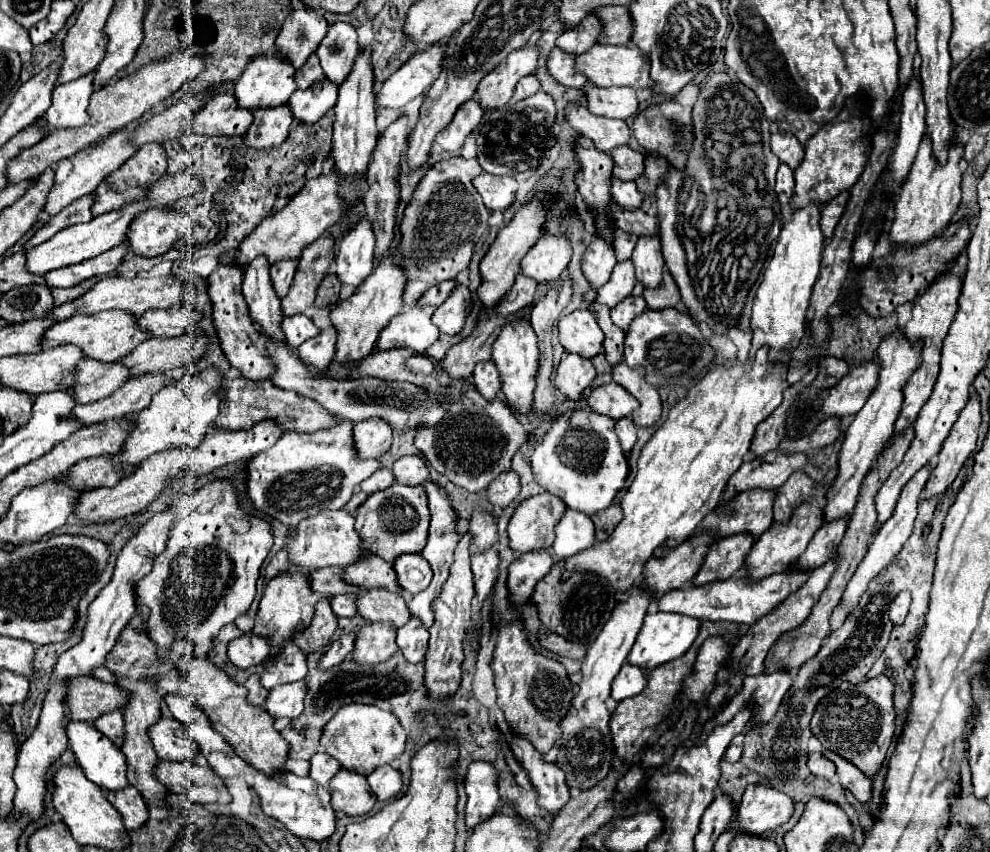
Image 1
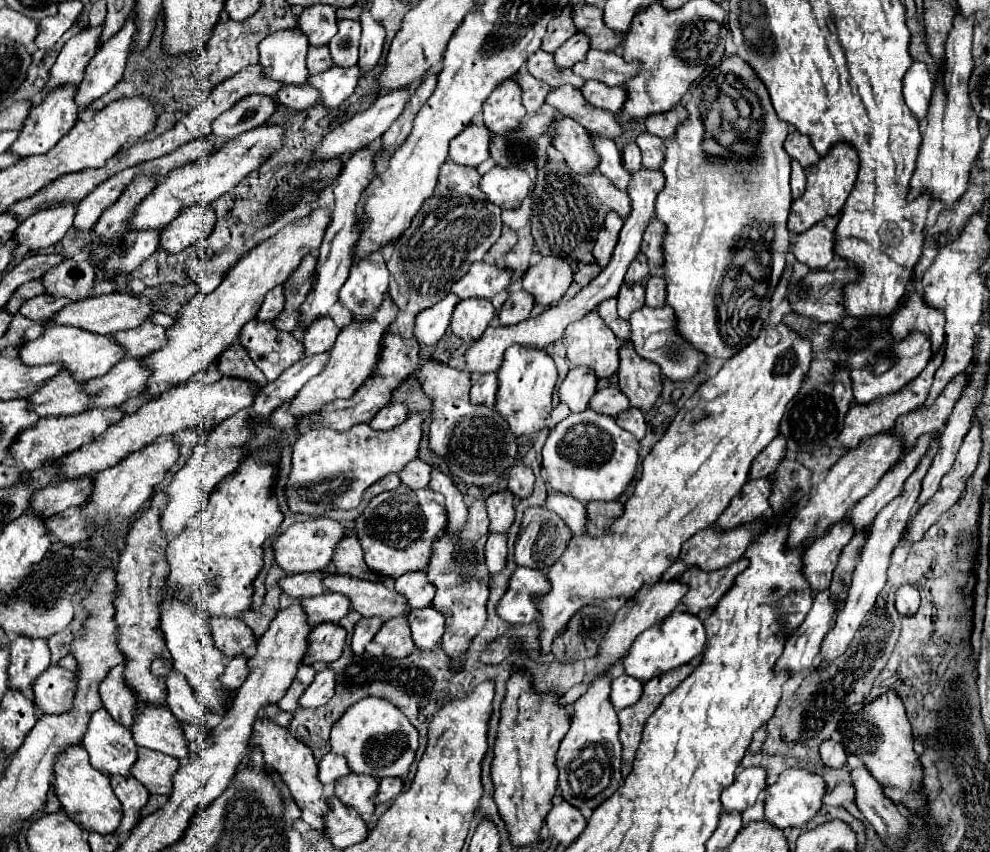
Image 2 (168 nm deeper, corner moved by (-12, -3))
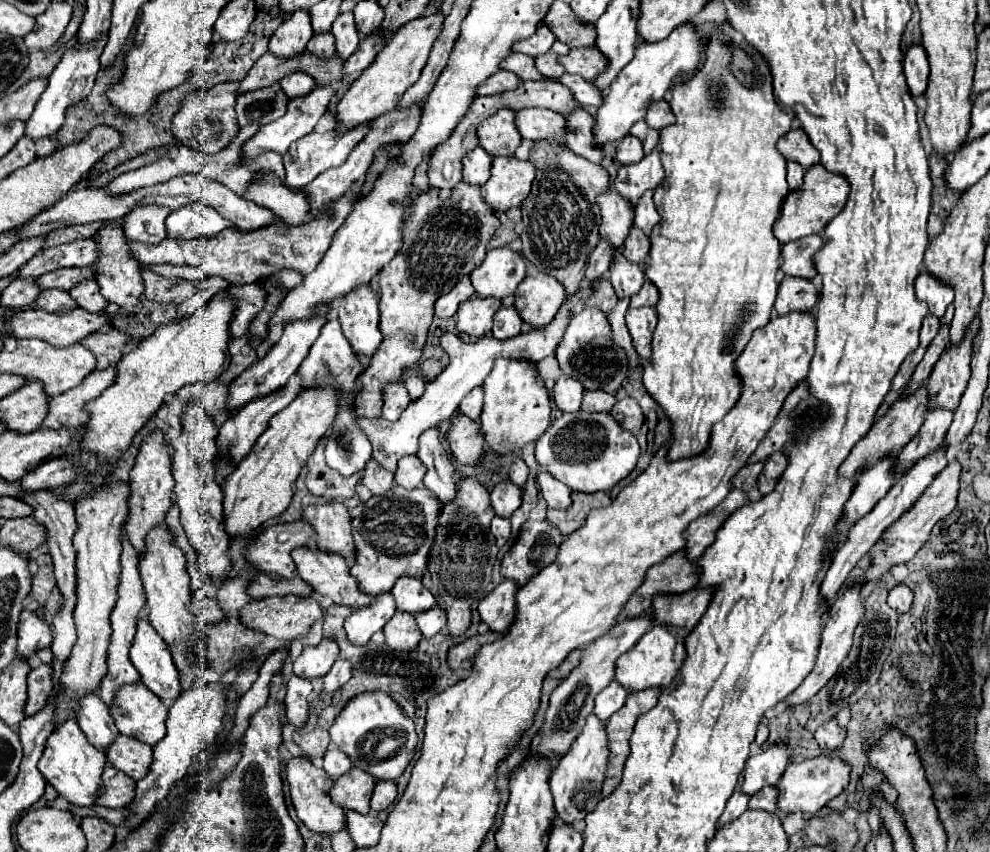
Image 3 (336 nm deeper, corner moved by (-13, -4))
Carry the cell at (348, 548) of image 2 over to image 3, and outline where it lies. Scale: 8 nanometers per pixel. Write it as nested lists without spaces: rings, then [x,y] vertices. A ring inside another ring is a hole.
[[[342,502],[310,504],[302,508],[302,520],[314,530],[314,542],[320,550],[342,554],[354,560],[354,540],[350,534],[350,514]]]

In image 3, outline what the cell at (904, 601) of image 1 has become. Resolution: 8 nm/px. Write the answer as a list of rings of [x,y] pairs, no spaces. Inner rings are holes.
[[[904,584],[900,586],[894,586],[890,592],[888,592],[888,604],[898,612],[898,614],[904,614],[908,612],[910,604],[912,604],[912,590]]]

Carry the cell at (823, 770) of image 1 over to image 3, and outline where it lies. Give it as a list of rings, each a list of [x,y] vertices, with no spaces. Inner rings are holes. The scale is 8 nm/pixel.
[[[836,718],[828,720],[826,724],[822,724],[816,732],[814,732],[814,738],[818,740],[820,744],[820,750],[824,752],[834,752],[838,746],[842,746],[844,738],[846,738],[846,730],[838,726]]]

